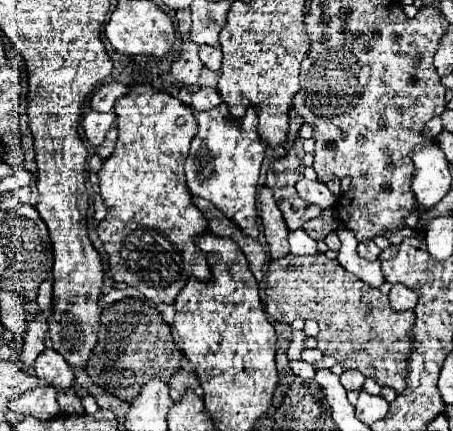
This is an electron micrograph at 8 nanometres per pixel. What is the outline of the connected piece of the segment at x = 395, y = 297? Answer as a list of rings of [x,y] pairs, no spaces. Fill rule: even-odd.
[[[393,285],[391,293],[389,293],[389,303],[393,311],[411,311],[417,305],[417,293],[405,285]]]

